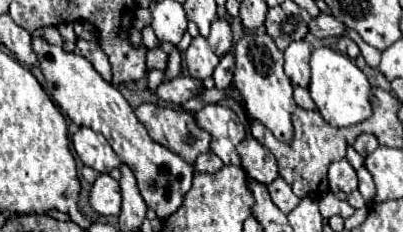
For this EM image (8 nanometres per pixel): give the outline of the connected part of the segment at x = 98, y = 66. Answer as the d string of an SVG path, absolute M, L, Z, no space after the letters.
M79 40L77 46L75 46L75 54L87 58L87 60L93 64L93 68L95 68L107 82L111 82L111 64L109 64L107 56L103 54L103 50L101 50L101 46L99 46L97 42Z

